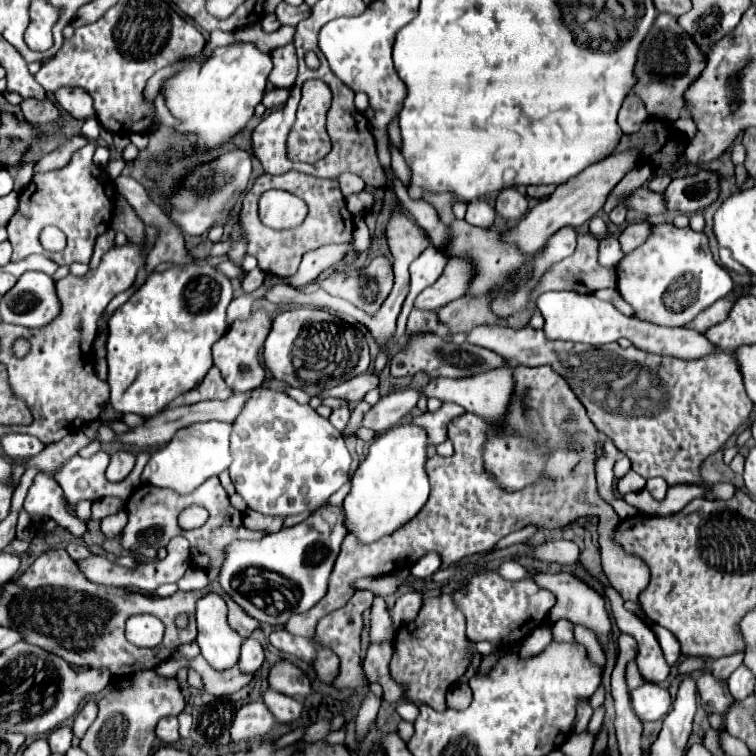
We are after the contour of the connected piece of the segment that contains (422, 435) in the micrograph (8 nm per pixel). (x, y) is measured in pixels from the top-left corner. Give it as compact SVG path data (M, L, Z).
M406 422L406 424L394 426L388 432L384 432L382 436L378 436L374 440L374 444L370 446L366 460L354 472L352 488L350 488L348 496L344 498L342 512L344 512L344 526L346 526L348 534L354 534L356 540L362 544L370 544L370 542L376 542L376 540L392 534L406 522L410 522L420 512L420 508L426 504L428 494L430 494L430 482L428 482L424 464L426 464L426 432L422 428Z

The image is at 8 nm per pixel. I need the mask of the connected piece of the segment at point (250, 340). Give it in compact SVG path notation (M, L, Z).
M256 312L256 316L250 316L244 322L236 322L228 332L214 344L214 366L220 368L224 382L234 392L250 392L252 388L258 388L264 382L264 368L258 360L258 350L264 344L268 332L270 332L272 318L266 312Z

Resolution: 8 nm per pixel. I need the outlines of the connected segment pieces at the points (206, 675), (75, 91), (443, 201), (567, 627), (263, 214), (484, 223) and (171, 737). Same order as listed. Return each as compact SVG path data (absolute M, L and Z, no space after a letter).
M198 656L200 662L196 666L196 672L204 680L204 690L214 696L224 696L224 694L234 694L246 684L250 684L254 674L244 674L240 672L238 666L232 666L230 670L214 670L202 656Z
M60 88L54 92L54 96L56 96L56 102L60 104L60 108L78 120L86 120L88 116L94 114L92 98L80 88Z
M425 193L422 200L426 200L436 208L440 220L450 225L455 220L455 216L452 212L452 196L449 193Z
M558 620L556 624L552 624L552 640L574 642L574 626L568 620Z
M268 190L259 199L259 217L262 223L276 230L300 226L306 214L308 214L306 202L284 190Z
M476 200L468 204L468 212L466 212L466 222L478 228L488 228L492 226L492 222L496 220L496 212L494 208L484 202L484 200Z
M162 718L156 726L156 736L164 742L164 744L172 744L176 742L178 736L178 720L176 718Z

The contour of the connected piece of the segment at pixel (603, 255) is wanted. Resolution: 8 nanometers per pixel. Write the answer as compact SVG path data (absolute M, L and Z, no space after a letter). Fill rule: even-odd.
M606 234L600 238L600 250L598 250L598 262L602 266L616 266L618 260L622 258L622 250L618 244L618 238Z

